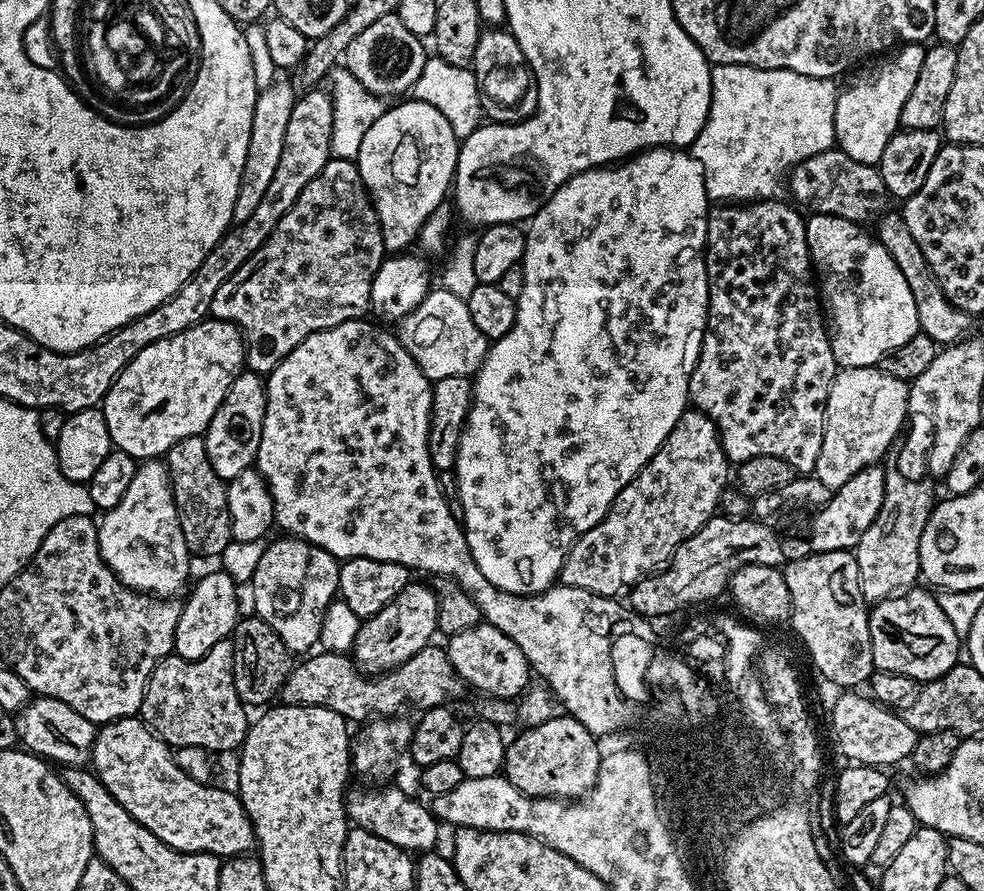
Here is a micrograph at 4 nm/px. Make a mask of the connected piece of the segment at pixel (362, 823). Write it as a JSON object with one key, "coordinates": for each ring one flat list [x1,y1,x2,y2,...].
{"coordinates":[[392,786,364,787,368,788,354,789,355,787,353,787,346,796,348,818,355,827,370,830,374,834,378,834,378,838,386,838,386,842,394,842,394,846,404,849,409,854,423,854,433,851,437,847,436,839,440,836,442,824,441,821,436,819,435,814,432,813,431,807,427,803,419,804,414,797,407,796,400,788,388,788]]}

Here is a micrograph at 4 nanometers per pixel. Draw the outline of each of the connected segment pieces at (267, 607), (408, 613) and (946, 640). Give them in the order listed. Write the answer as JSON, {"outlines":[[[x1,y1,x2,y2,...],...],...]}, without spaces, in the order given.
{"outlines":[[[287,534,281,537,265,547,262,562,258,562,252,575,250,589,252,604,256,607,253,609,255,615,275,630,291,652,308,654,321,643,324,619,333,600,337,599,341,561,308,540]],[[409,582,378,614,361,623,356,643,354,645,354,659,357,668,365,674,379,674,390,672,402,662,414,658,418,650,433,643,438,632,440,619,440,601,436,599,435,591,424,584]],[[913,586,885,600,875,601,868,614,870,626,870,646,872,647,872,666,877,672,893,672,909,676,921,682,927,682,946,674,958,662,962,652,962,638,954,634,954,626,950,626,950,618,942,614,942,606,935,595,927,592,927,587]]]}

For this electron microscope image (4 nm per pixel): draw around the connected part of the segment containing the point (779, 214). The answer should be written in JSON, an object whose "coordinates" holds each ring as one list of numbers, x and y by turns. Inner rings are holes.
{"coordinates":[[777,198,755,202,724,202,713,207,708,213,708,243,704,253,704,265,708,271,708,329,704,332,700,357,688,383,688,398,695,411,706,414,716,423,716,429,720,432,720,444,729,461,739,462,759,456,782,458,790,462,790,466,795,468,797,473,812,474,816,471,818,454,822,450,826,402,830,398,830,386,834,382,838,367,834,354,831,353,826,316,822,311,817,285,814,283,814,272,810,267,808,239,804,229,805,217,800,217,791,203,783,204,782,201,783,199]]}

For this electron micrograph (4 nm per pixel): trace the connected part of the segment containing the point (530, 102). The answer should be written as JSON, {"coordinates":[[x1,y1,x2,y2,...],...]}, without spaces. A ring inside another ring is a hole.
{"coordinates":[[488,26,481,31,470,67,476,76,476,87,480,89,480,107,489,121,521,124,534,115,538,106,536,75,528,65,526,54,522,54,522,46,518,46,507,27]]}

